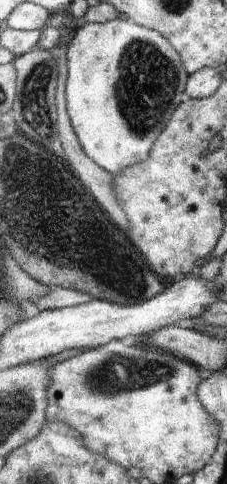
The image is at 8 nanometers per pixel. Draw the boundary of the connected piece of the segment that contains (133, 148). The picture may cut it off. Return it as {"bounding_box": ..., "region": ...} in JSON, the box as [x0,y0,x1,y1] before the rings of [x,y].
{"bounding_box":[65,19,189,175],"region":[[[115,19],[106,23],[86,22],[73,30],[67,54],[69,77],[65,87],[66,109],[85,155],[95,159],[95,163],[113,175],[119,171],[123,173],[129,165],[147,161],[151,147],[171,120],[175,109],[189,99],[185,94],[189,77],[179,53],[157,31],[130,20]]]}

